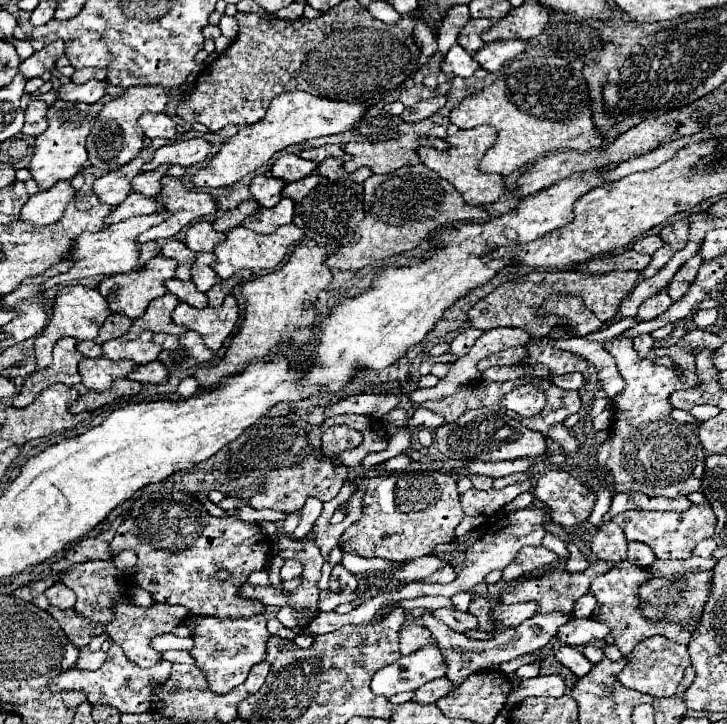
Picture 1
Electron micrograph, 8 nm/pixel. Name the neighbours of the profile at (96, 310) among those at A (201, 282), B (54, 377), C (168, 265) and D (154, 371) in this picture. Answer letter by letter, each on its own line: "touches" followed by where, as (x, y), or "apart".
A: apart
B: touches (53, 349)
C: touches (104, 299)
D: apart

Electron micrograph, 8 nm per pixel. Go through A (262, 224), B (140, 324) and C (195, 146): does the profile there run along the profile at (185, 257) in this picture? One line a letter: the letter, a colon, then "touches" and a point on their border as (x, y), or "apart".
A: apart
B: apart
C: apart

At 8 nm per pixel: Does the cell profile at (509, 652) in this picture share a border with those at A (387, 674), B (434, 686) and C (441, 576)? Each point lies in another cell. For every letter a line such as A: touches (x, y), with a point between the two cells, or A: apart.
A: touches (443, 657)
B: touches (451, 680)
C: apart

